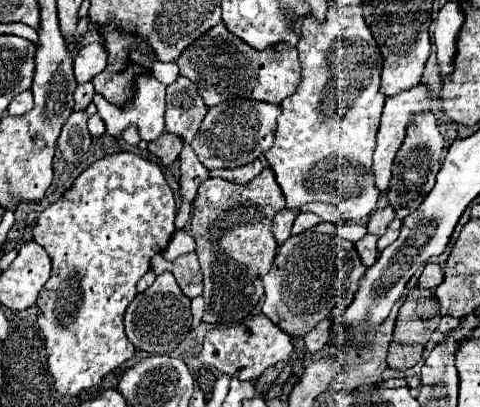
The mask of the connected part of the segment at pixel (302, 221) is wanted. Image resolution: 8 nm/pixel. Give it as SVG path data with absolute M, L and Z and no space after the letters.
M300 213L296 217L296 221L294 221L292 235L298 235L298 233L302 233L302 231L314 227L314 225L318 225L318 223L320 223L320 217L318 215L314 215L314 213Z

